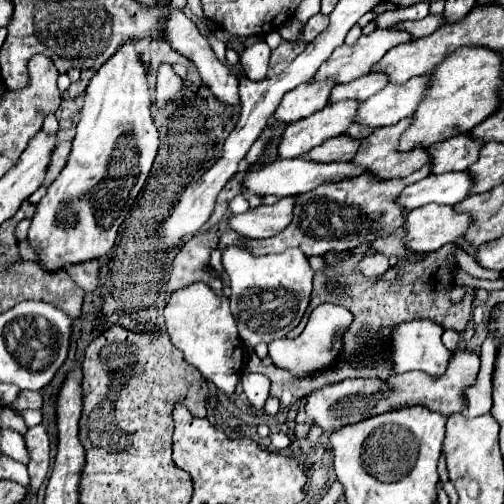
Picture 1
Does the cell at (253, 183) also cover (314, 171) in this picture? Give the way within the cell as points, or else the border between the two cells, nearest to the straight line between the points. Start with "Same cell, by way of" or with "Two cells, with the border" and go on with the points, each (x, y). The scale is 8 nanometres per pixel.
Same cell, by way of (284, 181)

